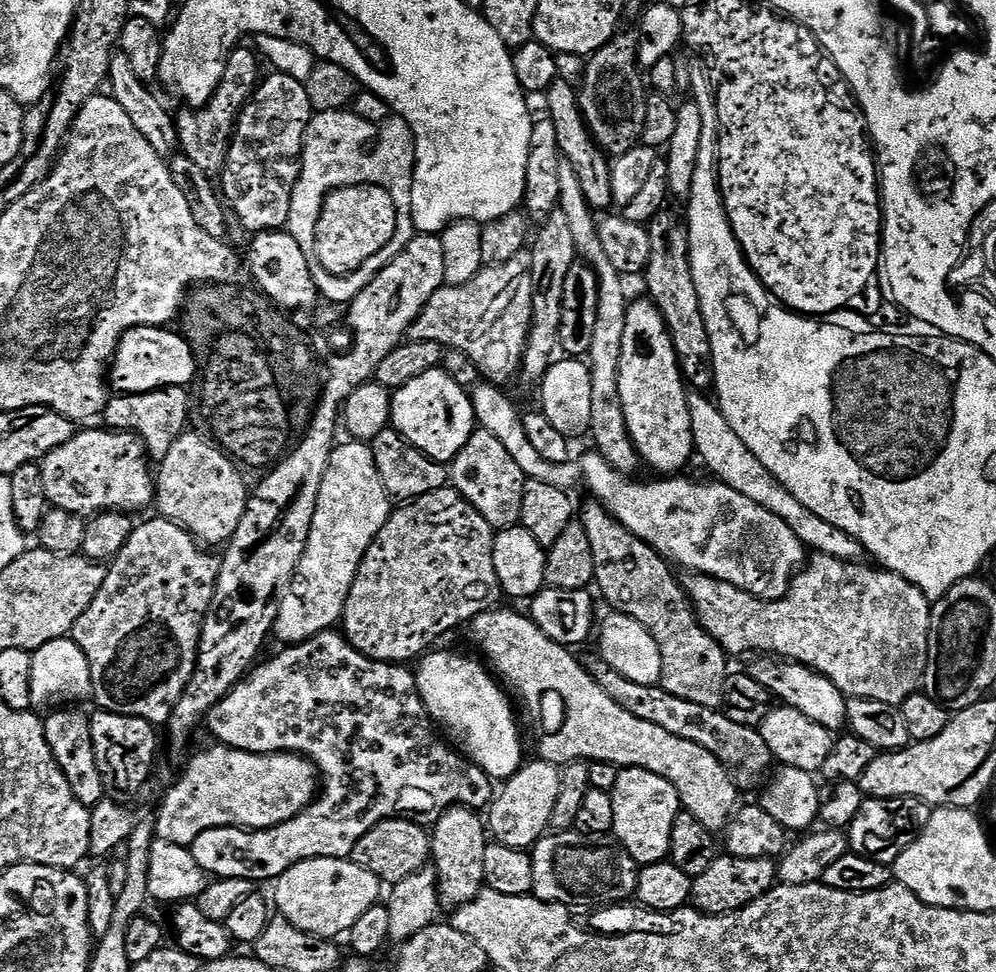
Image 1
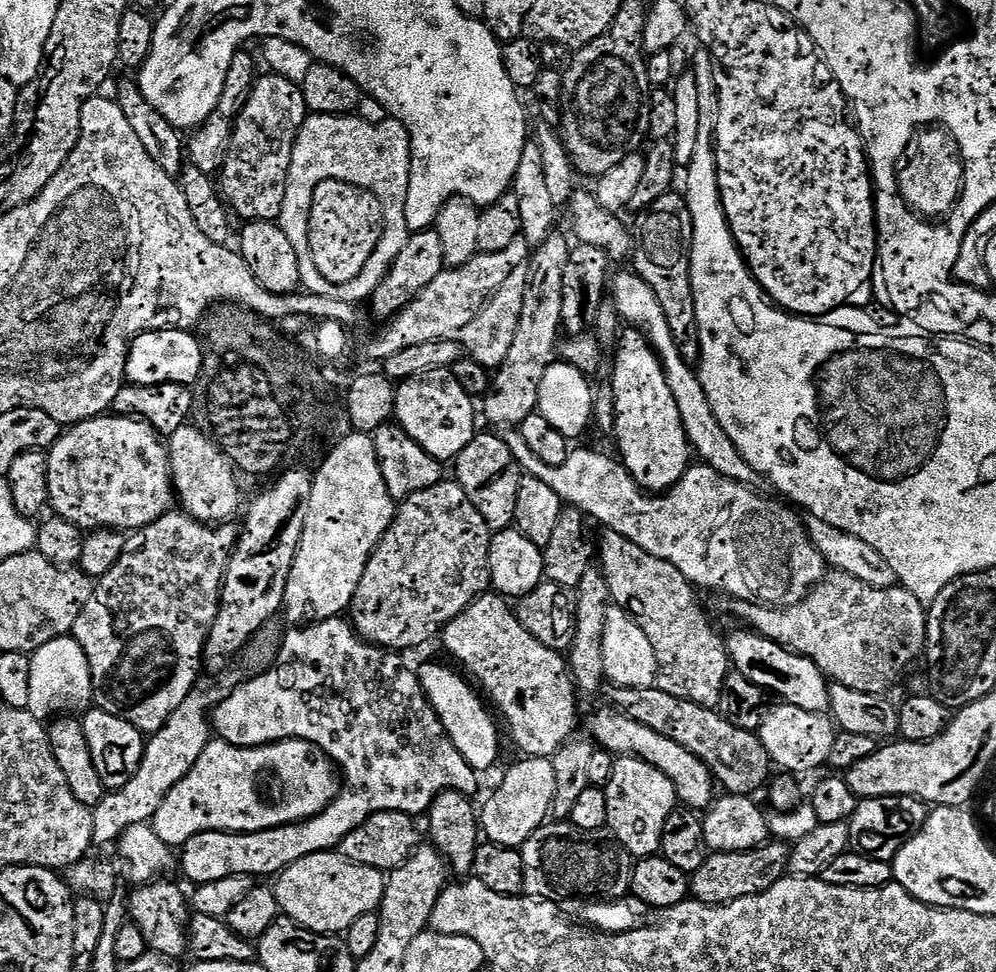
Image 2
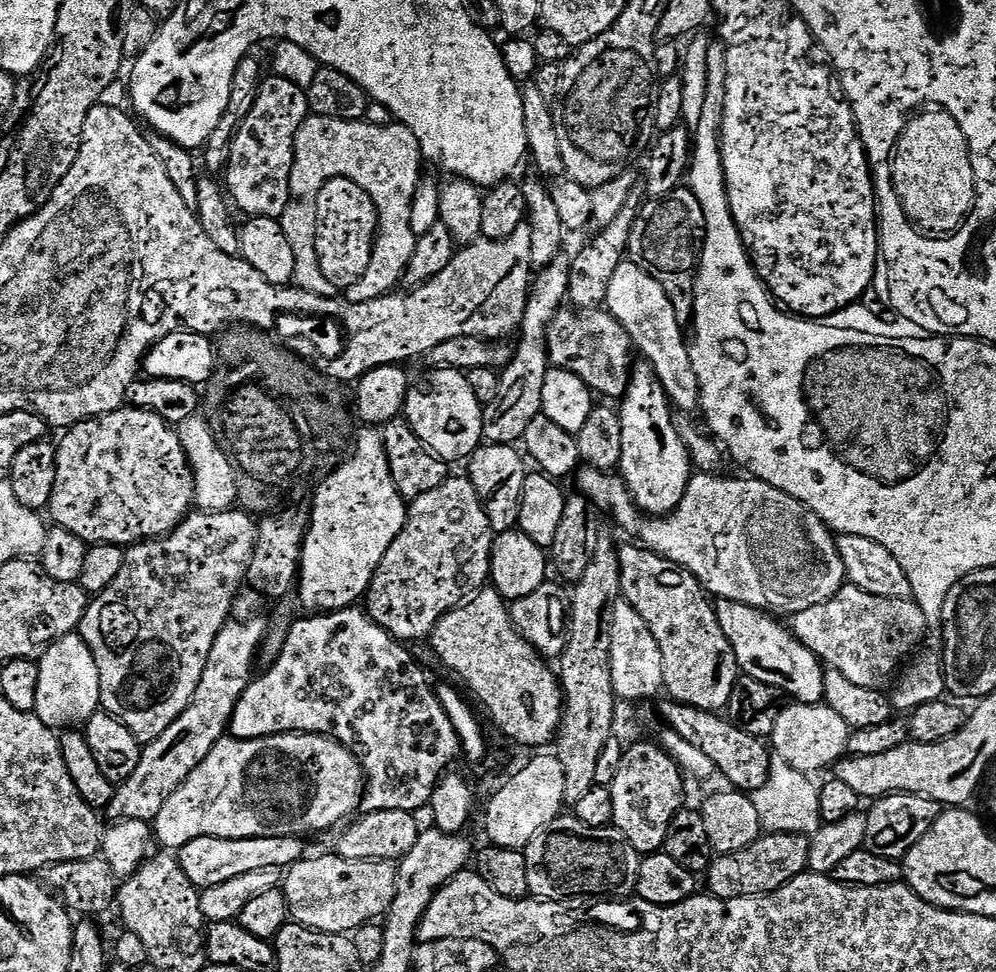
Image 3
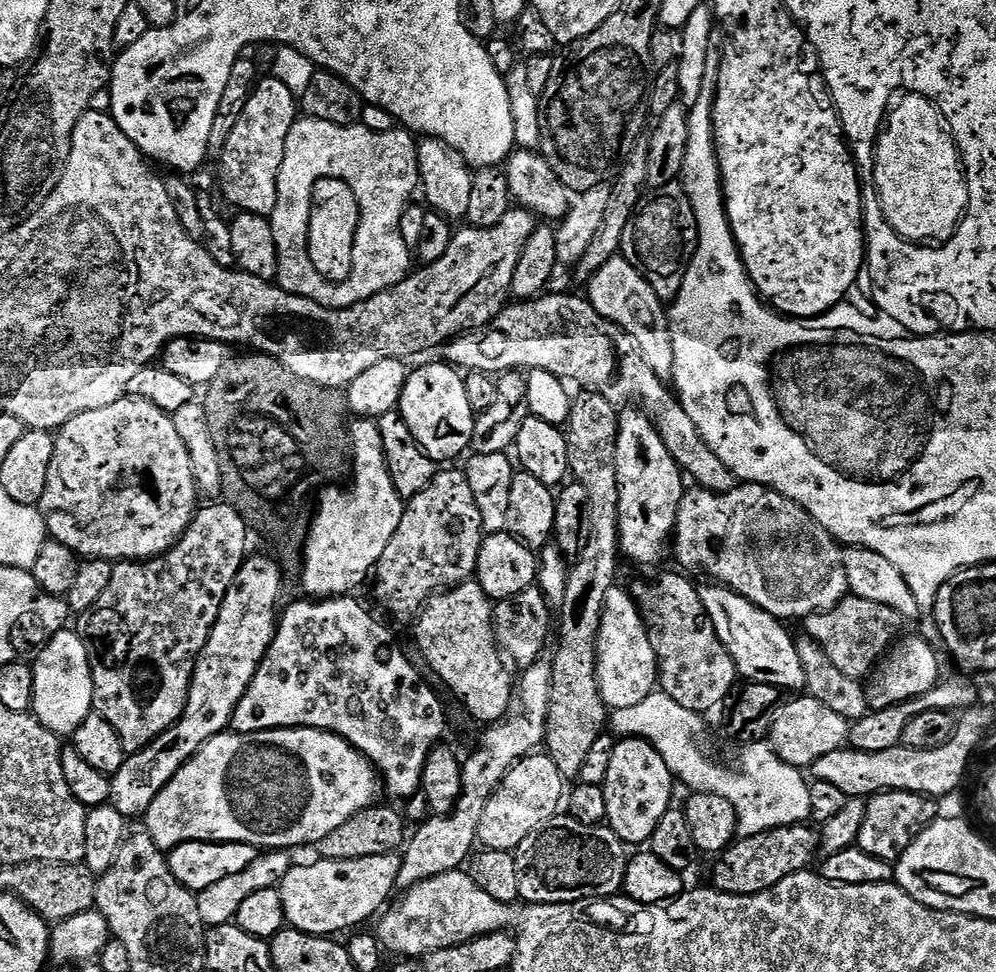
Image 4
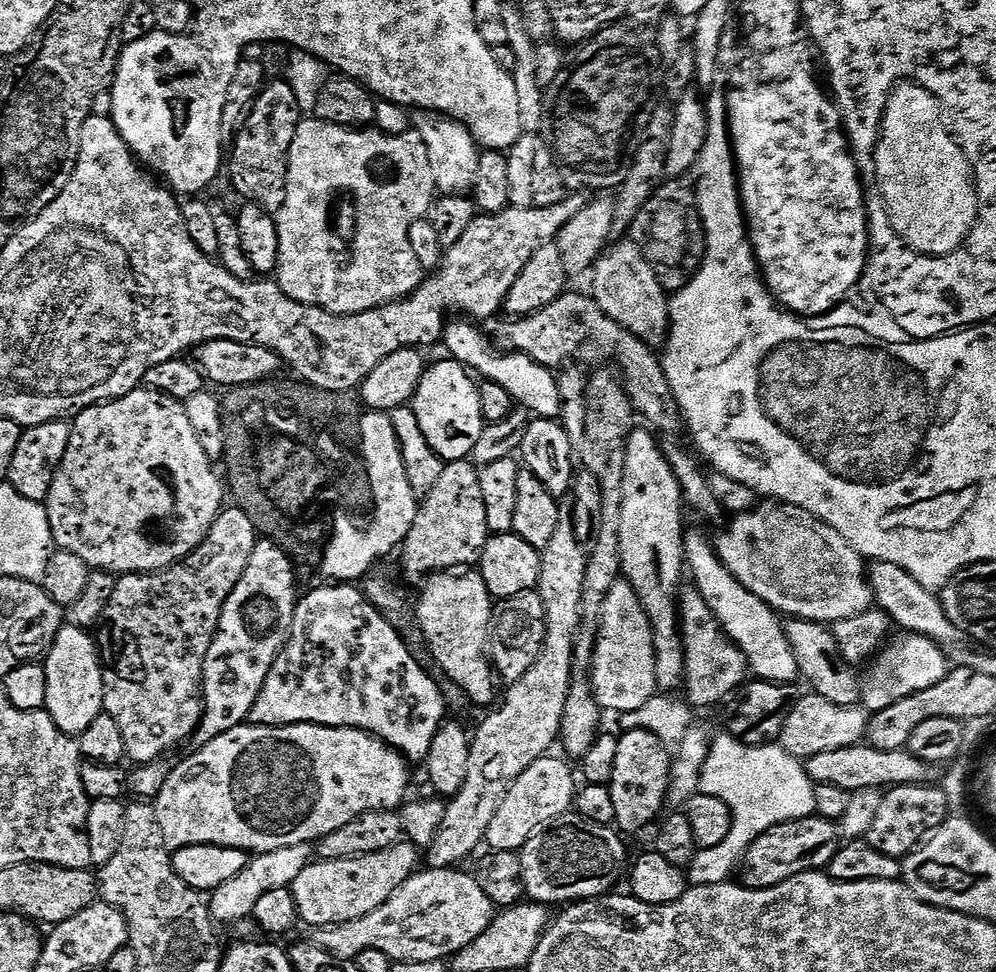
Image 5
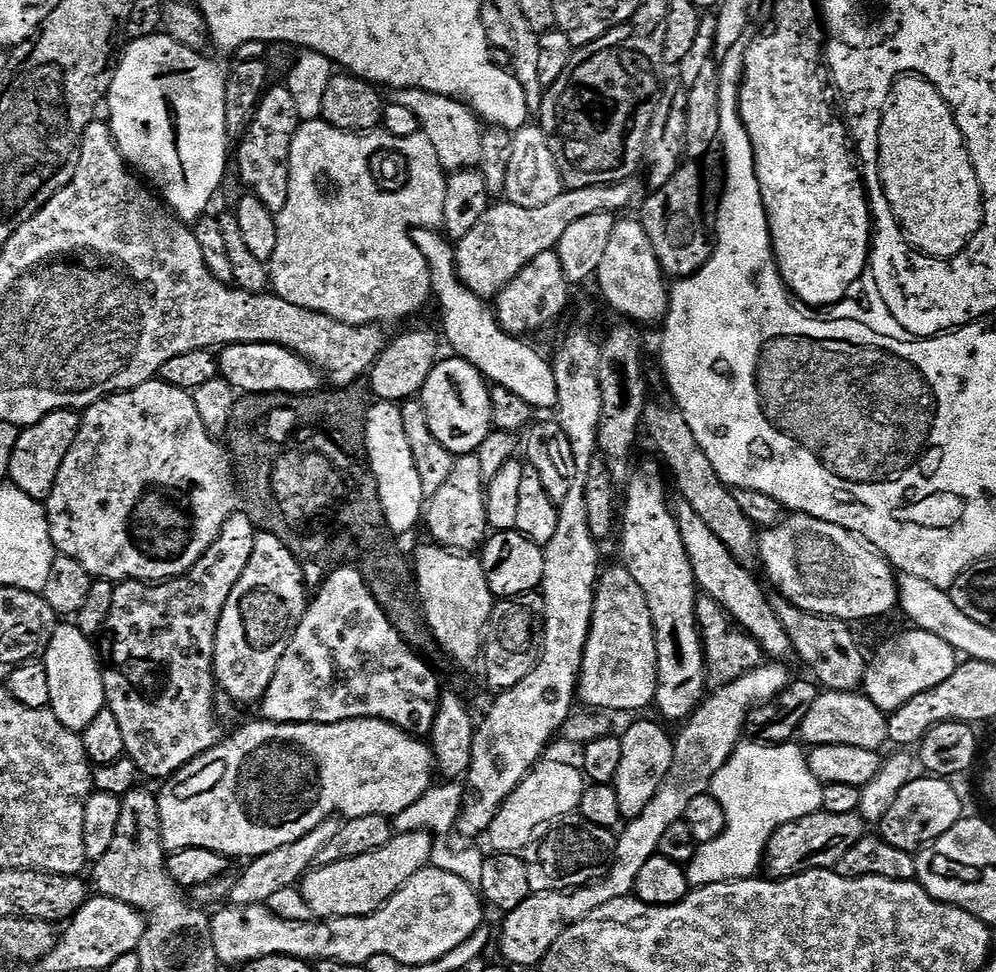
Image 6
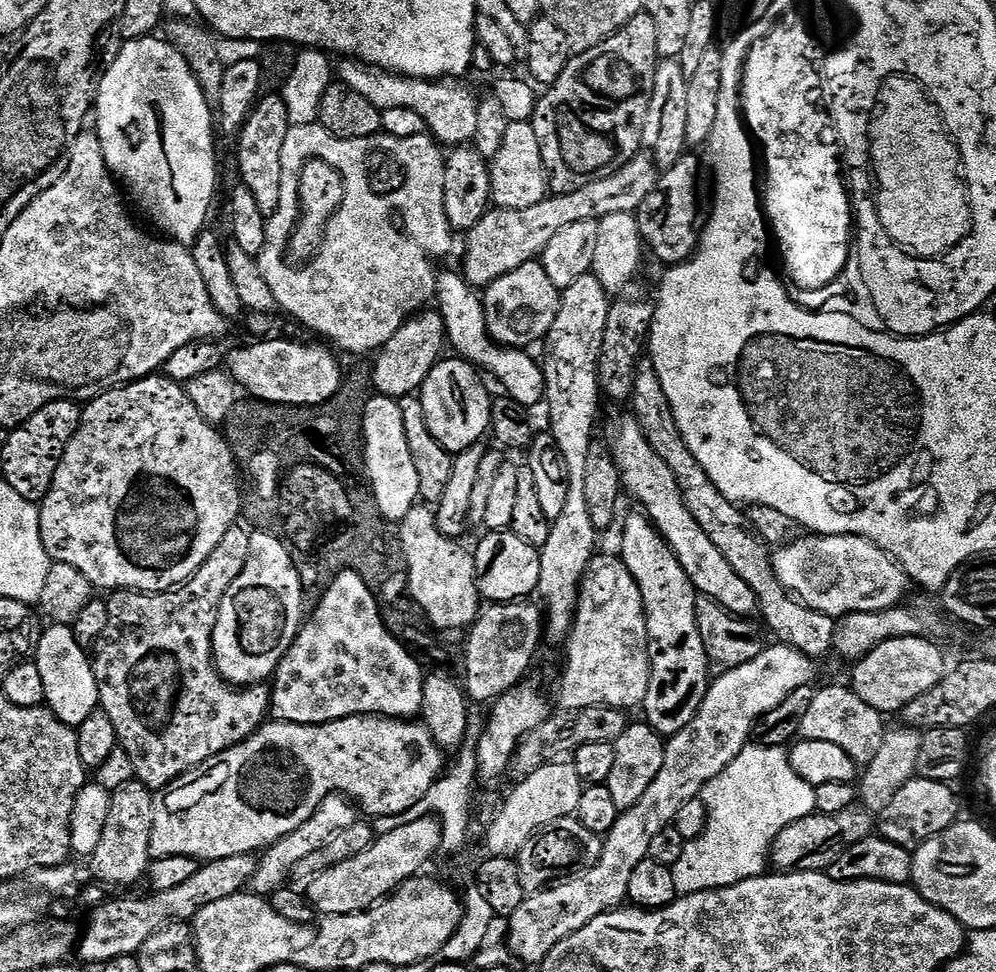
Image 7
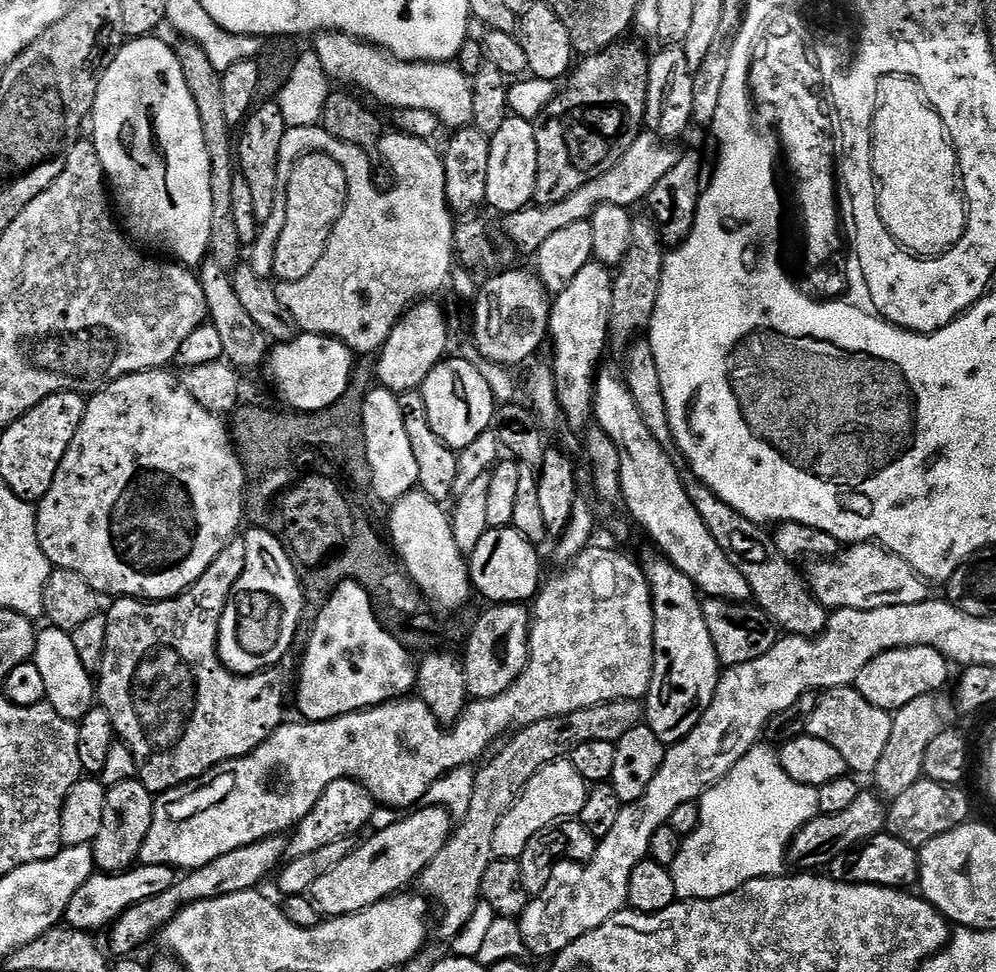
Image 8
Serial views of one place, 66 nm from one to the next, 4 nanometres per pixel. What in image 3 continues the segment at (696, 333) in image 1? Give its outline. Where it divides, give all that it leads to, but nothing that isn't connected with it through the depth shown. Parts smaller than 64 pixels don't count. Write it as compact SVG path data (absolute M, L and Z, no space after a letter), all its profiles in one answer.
M681 186L670 194L657 196L639 205L636 221L630 230L630 242L626 253L627 259L646 270L670 298L674 314L681 326L692 323L692 311L696 301L696 273L698 257L702 252L704 239L704 215L698 198L694 198L692 189Z

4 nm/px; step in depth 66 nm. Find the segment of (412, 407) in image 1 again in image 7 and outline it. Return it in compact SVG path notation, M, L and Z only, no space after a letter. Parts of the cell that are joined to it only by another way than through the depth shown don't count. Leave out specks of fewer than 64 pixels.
M441 359L433 366L428 377L424 379L424 387L419 393L419 397L422 402L422 410L426 414L426 426L430 430L430 434L434 434L436 441L446 451L455 454L464 452L472 444L481 443L485 439L483 437L484 432L486 436L492 423L493 397L491 395L488 396L483 382L480 381L481 373L472 364L465 359L453 359Z

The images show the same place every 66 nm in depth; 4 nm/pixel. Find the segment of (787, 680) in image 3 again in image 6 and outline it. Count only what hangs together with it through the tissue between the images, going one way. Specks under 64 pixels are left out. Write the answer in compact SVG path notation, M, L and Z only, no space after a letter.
M680 502L677 505L674 508L674 515L680 527L682 542L686 546L686 554L690 558L690 566L694 570L694 578L696 579L699 591L705 596L714 598L721 604L724 607L724 611L749 636L755 638L761 649L767 655L768 652L772 655L769 657L784 658L780 656L789 655L792 652L790 638L786 638L786 630L782 630L782 622L778 622L778 614L776 613L773 601L771 599L768 601L764 597L765 585L763 583L760 585L740 565L743 563L733 556L731 550L712 533L710 526L706 526L706 522L702 522L702 518L698 518L698 514L694 514L694 510L690 510L688 504Z

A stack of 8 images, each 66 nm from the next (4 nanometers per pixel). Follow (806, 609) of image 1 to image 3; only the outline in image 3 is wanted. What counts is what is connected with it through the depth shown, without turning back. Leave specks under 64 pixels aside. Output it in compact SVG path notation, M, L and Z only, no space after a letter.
M845 583L834 598L795 613L791 620L792 635L820 659L821 665L838 670L838 674L854 682L854 686L877 690L883 689L883 684L887 685L901 671L928 628L915 600L866 594L866 590L850 583Z

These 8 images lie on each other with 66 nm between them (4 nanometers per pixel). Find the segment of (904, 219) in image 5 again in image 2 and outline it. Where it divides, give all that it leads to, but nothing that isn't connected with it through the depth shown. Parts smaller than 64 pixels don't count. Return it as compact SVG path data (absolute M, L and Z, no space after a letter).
M928 128L917 137L914 152L915 148L912 160L899 171L900 194L910 209L925 219L945 217L952 212L963 190L964 167L957 140L947 129Z

